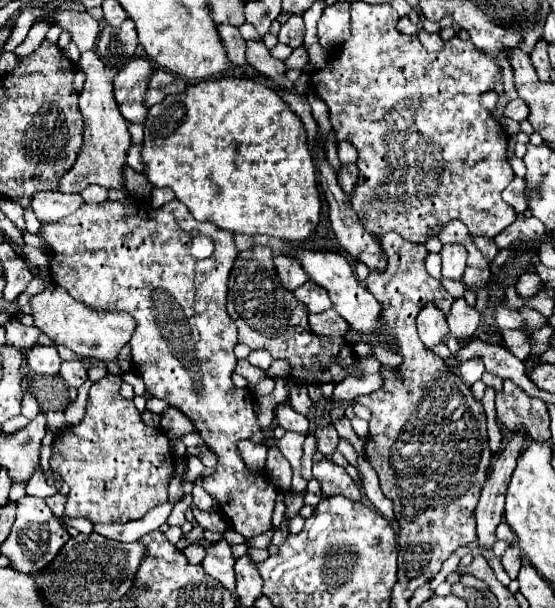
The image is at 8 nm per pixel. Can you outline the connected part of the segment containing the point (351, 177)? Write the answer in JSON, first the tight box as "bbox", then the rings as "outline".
{"bbox":[337,164,359,194],"outline":[[[343,164],[337,172],[337,180],[339,180],[339,186],[343,188],[345,194],[351,194],[355,184],[357,184],[357,176],[359,176],[359,170],[355,164]]]}

